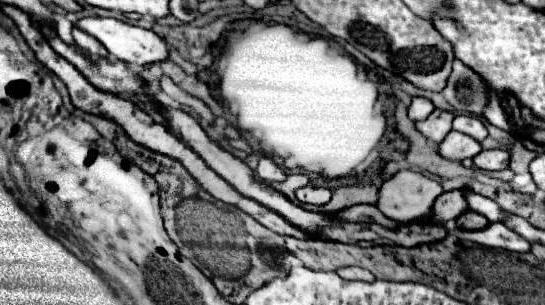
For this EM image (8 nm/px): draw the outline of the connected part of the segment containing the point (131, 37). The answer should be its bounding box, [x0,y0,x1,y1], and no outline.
[74,16,168,66]

